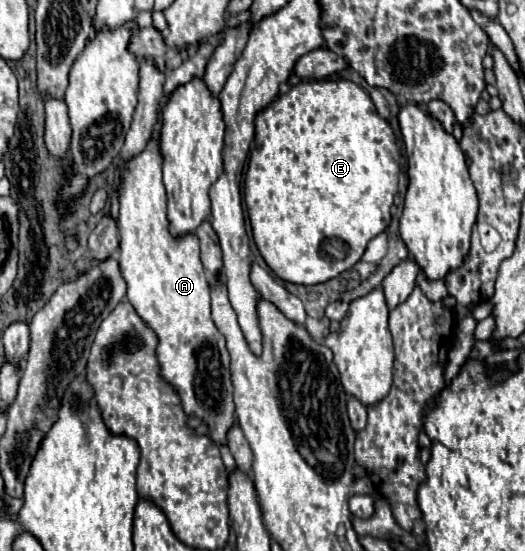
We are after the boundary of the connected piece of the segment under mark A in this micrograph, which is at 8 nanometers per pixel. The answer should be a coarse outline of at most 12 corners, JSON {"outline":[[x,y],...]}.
{"outline":[[154,140],[120,186],[120,272],[160,376],[216,446],[230,354],[194,234],[172,238]]}

